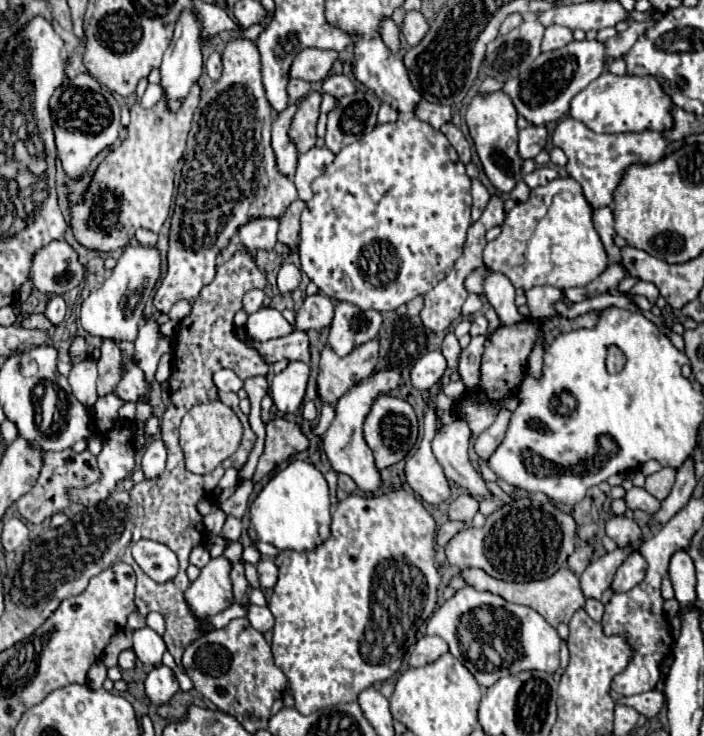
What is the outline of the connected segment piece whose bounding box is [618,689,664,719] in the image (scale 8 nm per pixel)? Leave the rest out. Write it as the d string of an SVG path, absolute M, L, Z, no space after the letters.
M652 689L640 695L632 695L632 697L622 697L618 703L622 705L630 705L634 707L638 713L642 713L644 717L656 717L664 705L664 693L660 689Z

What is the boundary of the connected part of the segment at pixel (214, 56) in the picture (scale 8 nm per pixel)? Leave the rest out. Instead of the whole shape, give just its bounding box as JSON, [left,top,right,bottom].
[206,51,222,81]

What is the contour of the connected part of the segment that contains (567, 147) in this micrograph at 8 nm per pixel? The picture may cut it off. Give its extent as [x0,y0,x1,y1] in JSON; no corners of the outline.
[552,117,666,207]

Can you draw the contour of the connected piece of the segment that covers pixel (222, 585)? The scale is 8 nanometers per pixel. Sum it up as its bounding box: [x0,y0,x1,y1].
[186,557,232,617]

